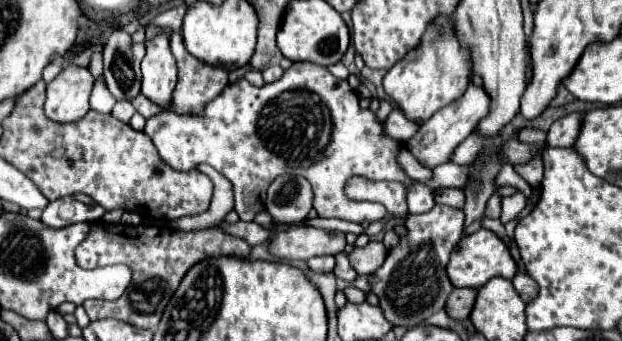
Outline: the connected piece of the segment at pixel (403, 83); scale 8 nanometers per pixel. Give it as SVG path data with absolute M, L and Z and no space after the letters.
M439 17L429 29L427 35L423 37L423 43L415 49L409 51L399 63L395 63L395 67L391 67L383 79L383 89L385 93L399 105L399 109L403 111L403 115L413 121L413 123L423 123L427 119L433 117L433 113L437 113L439 109L451 105L455 99L463 97L463 91L469 85L469 75L471 69L467 67L467 51L463 51L463 47L459 47L457 39L455 39L455 27L453 21Z

